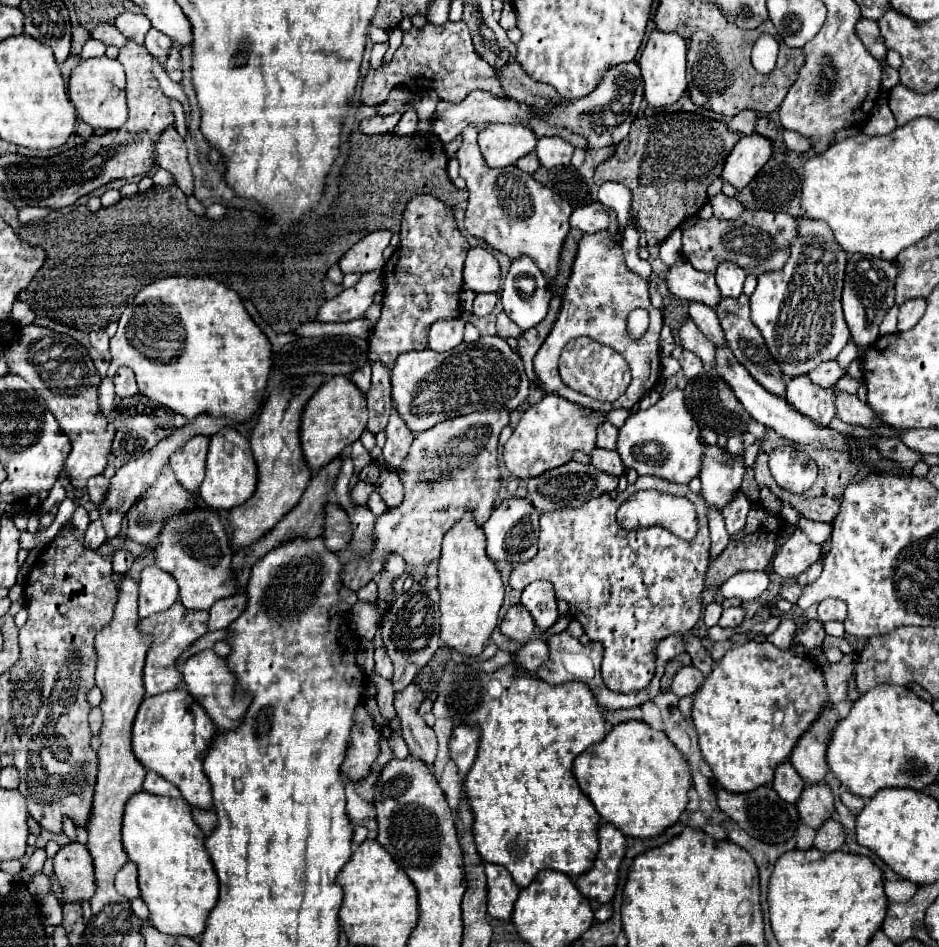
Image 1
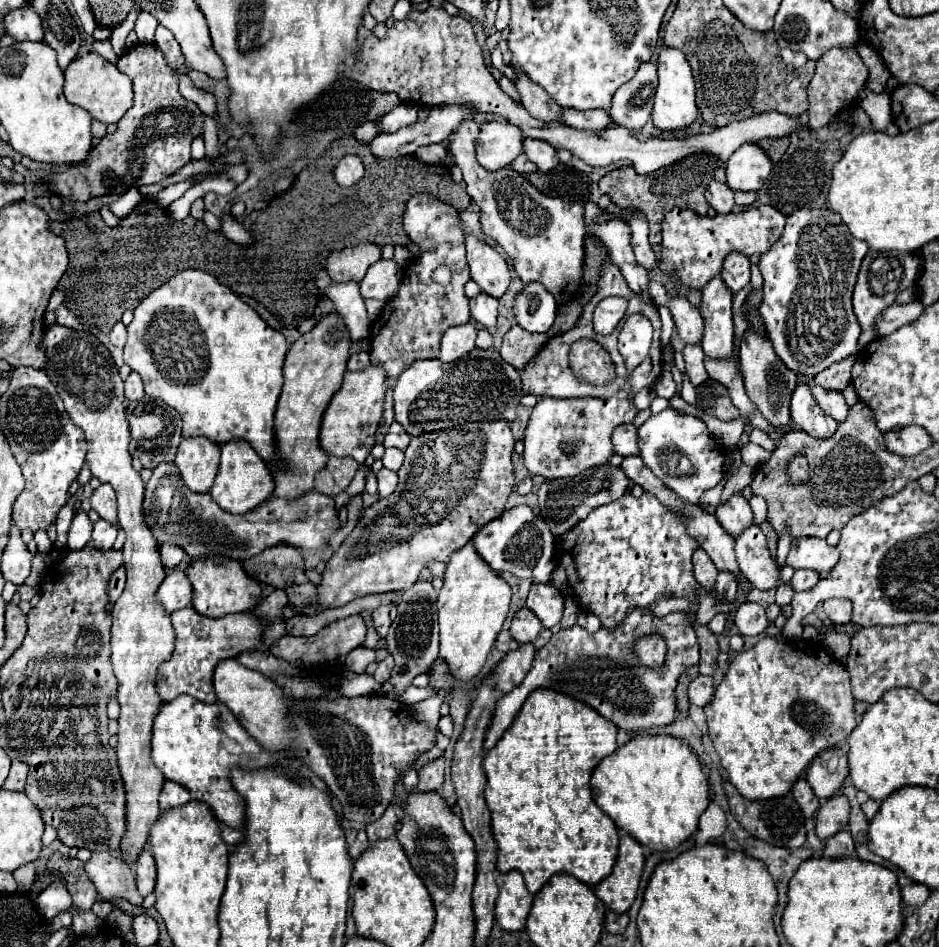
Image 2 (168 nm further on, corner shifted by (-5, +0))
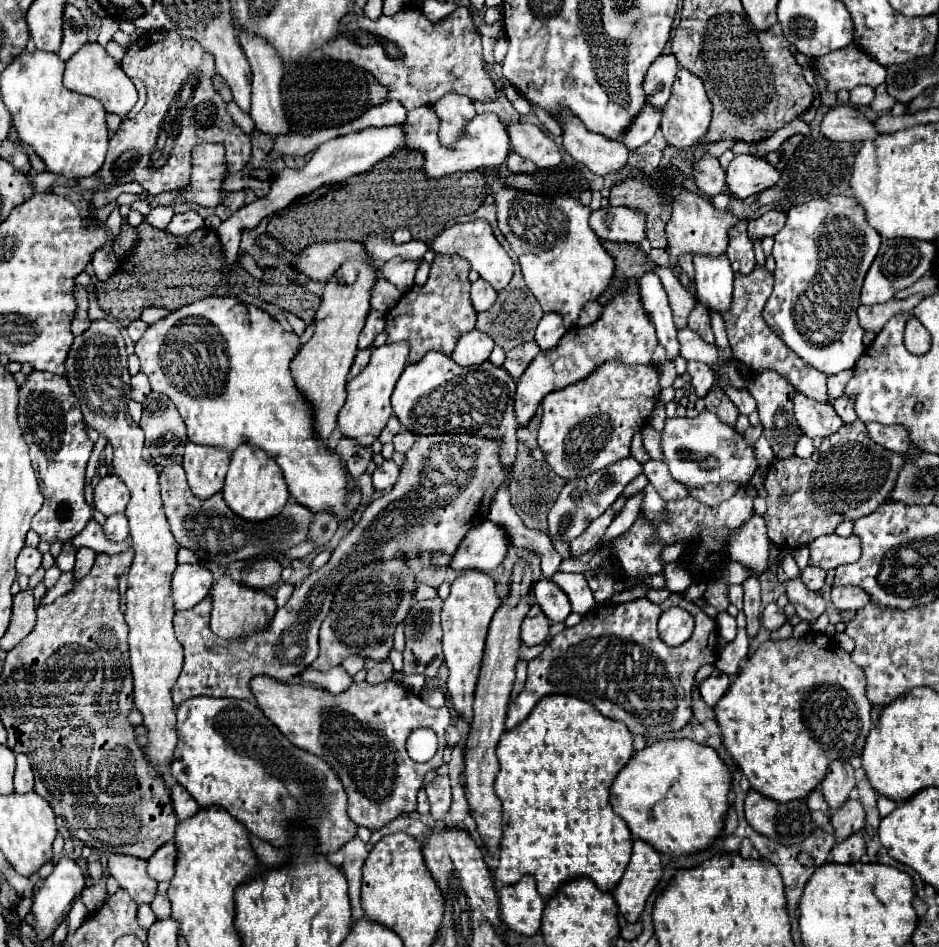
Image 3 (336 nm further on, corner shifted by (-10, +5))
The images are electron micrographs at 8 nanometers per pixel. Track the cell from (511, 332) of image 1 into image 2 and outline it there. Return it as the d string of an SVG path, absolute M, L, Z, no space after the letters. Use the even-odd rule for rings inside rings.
M515 325L503 337L501 355L507 363L521 369L541 351L541 347L547 343L547 339L549 337L545 333L529 333L523 327Z

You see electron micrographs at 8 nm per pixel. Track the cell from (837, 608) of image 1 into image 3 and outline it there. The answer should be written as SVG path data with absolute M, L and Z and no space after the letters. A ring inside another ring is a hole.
M832 586L830 596L838 610L860 610L870 602L868 594L856 586Z

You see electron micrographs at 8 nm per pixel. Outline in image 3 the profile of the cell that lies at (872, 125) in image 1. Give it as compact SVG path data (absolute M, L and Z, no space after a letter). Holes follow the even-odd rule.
M858 86L850 92L852 104L870 104L872 98L874 98L874 88L868 88L868 86Z

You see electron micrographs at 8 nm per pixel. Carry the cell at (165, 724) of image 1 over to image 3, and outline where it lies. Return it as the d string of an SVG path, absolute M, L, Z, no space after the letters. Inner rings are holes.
M198 696L178 706L178 744L170 774L200 802L200 808L222 806L238 818L250 834L270 842L276 848L292 844L292 830L312 830L316 834L316 852L338 852L356 836L356 826L346 816L346 792L336 772L322 758L296 748L288 738L260 712L250 700Z

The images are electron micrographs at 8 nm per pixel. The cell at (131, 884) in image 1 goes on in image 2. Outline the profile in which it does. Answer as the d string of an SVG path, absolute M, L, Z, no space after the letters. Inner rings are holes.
M143 851L135 863L135 881L137 881L137 891L147 897L153 887L155 887L155 877L157 877L157 871L155 871L155 861L153 861L153 855L151 851Z

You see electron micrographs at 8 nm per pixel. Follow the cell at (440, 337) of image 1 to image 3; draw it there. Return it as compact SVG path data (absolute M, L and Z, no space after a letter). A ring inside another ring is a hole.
M472 330L468 334L462 334L462 338L458 340L452 360L464 368L480 366L484 364L484 360L490 358L492 348L494 348L494 342L488 334L482 334L480 330Z

